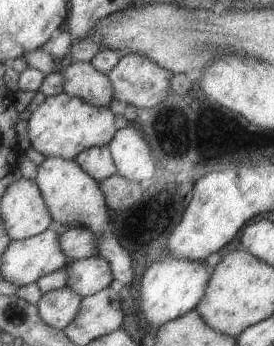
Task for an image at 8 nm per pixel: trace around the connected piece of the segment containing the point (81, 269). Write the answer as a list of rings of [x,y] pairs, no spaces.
[[[98,255],[67,263],[65,271],[68,273],[66,285],[82,298],[110,287],[114,280],[109,262]]]

